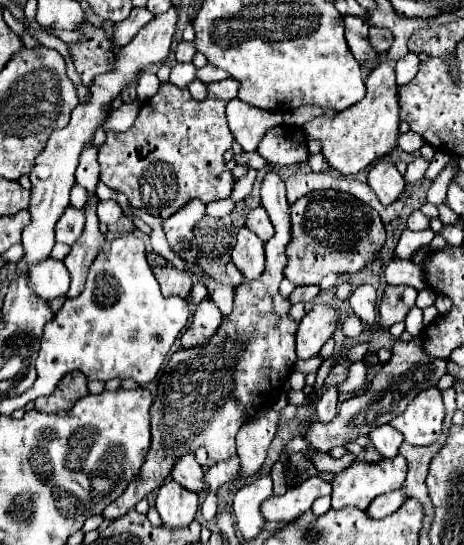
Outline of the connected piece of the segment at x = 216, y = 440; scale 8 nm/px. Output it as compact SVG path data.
M267 172L261 184L261 204L267 210L273 226L275 226L275 234L273 238L265 244L265 256L267 256L267 266L261 278L253 280L253 282L245 282L241 286L237 286L235 290L235 304L233 304L233 312L231 316L227 316L223 320L223 324L219 326L217 334L199 348L181 348L177 350L163 366L163 374L159 376L159 390L155 396L155 402L151 406L151 448L145 456L145 462L141 466L139 476L135 476L127 490L105 508L103 518L107 520L117 520L123 514L127 514L131 508L135 508L135 504L145 498L149 492L153 492L155 488L161 486L161 482L171 474L171 468L175 464L175 460L181 454L187 452L195 452L199 446L205 446L209 452L209 458L213 458L215 462L219 460L227 460L229 456L235 454L235 434L239 432L239 428L253 418L259 408L265 408L269 402L271 392L281 392L281 378L291 372L297 356L295 356L295 332L297 332L297 322L289 318L289 300L283 298L279 294L279 282L283 280L283 268L287 264L287 256L285 256L285 248L289 242L289 230L291 230L291 220L289 220L289 202L285 198L285 182L281 180L281 176L277 172Z

